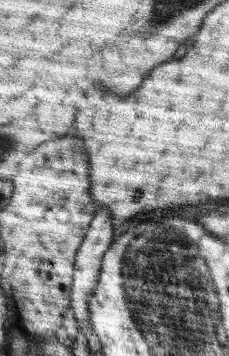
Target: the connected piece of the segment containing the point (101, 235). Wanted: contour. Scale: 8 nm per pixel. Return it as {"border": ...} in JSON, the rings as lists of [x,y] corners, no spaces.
{"border":[[[107,208],[99,210],[90,223],[90,230],[77,252],[77,272],[74,276],[74,293],[71,294],[71,308],[76,321],[85,336],[91,336],[92,328],[88,315],[88,300],[98,283],[103,254],[113,242],[113,224]]]}

